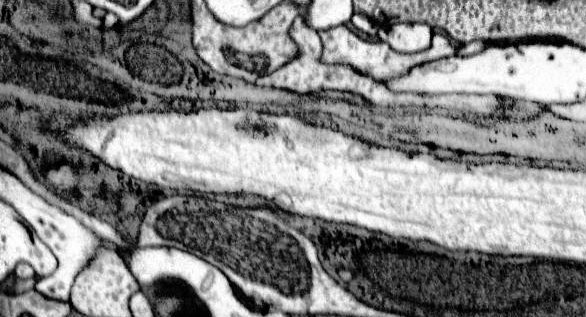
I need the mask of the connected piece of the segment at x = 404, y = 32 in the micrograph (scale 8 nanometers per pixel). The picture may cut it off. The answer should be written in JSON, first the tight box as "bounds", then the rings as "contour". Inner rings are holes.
{"bounds":[378,23,432,53],"contour":[[[396,23],[380,29],[378,37],[398,53],[420,53],[430,47],[432,29],[424,23]]]}

